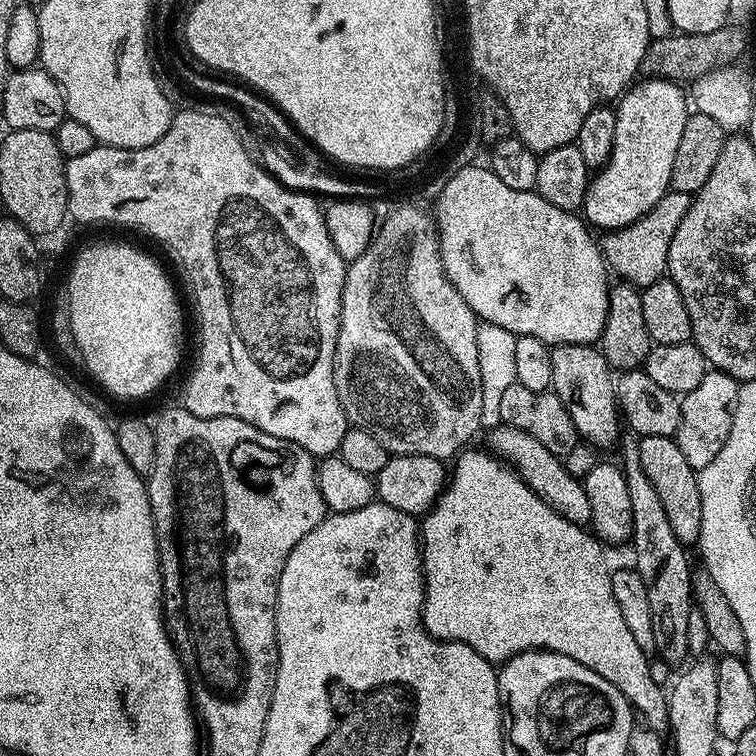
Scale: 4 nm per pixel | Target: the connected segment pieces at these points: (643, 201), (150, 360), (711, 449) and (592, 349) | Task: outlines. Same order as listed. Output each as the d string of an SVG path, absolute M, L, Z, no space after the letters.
M644 78L633 83L619 97L614 108L616 125L612 128L612 153L604 167L591 177L585 190L582 216L593 229L615 230L638 222L638 218L654 210L654 206L658 206L658 198L662 198L671 189L670 170L674 170L674 154L678 151L682 129L686 127L690 115L689 97L685 89L683 92L680 88L683 87L675 80Z
M96 244L93 248L82 249L80 257L72 264L72 273L68 276L66 303L72 307L72 321L75 324L75 329L70 334L71 339L76 339L76 348L80 351L85 366L92 371L93 378L106 391L113 392L116 396L129 396L130 399L136 400L139 396L150 395L175 370L176 359L180 356L180 300L176 297L176 292L172 289L167 274L146 253L139 252L138 249L131 248L128 244Z
M709 370L702 382L698 382L698 387L680 400L680 425L674 439L678 450L682 450L682 455L692 468L699 470L710 466L710 462L718 458L718 450L726 446L737 391L738 381L735 378L724 372Z
M557 344L552 348L552 361L554 362L554 378L551 391L556 393L562 406L566 406L581 441L589 440L590 443L597 444L600 448L610 447L616 439L619 441L622 416L618 411L614 372L608 367L606 358L600 353L599 347L590 344Z

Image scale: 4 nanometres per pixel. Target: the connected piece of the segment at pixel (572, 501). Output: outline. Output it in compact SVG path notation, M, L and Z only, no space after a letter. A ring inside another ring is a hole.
M500 424L491 429L487 436L489 444L487 447L495 450L501 457L507 458L512 467L520 473L526 486L530 486L530 490L534 490L534 494L538 494L538 498L542 498L546 506L550 506L555 512L562 514L562 518L570 522L581 526L591 525L590 498L586 498L583 483L572 476L570 470L566 470L561 457L550 454L550 450L542 446L542 442L530 438L530 434L522 434L522 430L514 430L509 424Z

